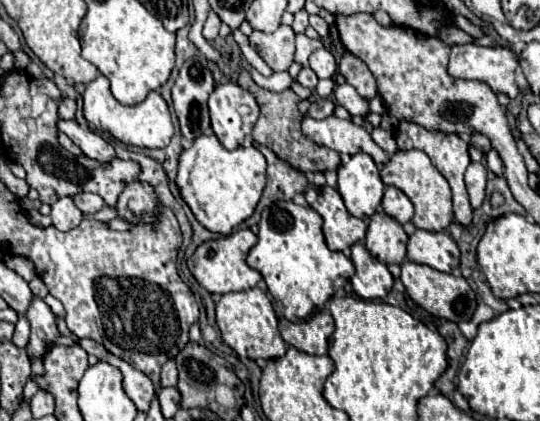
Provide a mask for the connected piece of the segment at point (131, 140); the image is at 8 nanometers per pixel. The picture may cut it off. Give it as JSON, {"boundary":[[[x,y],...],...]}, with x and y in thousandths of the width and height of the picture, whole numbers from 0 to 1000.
{"boundary":[[[180,178],[157,211],[154,221],[154,273],[161,283],[161,292],[172,306],[183,311],[198,311],[206,316],[213,330],[228,335],[231,344],[254,344],[254,349],[276,349],[276,354],[291,354],[291,349],[309,349],[324,306],[320,306],[320,287],[317,287],[317,268],[313,268],[313,249],[309,240],[291,221],[280,216],[272,226],[272,235],[257,249],[224,249],[202,211],[202,192],[194,178]]]}

